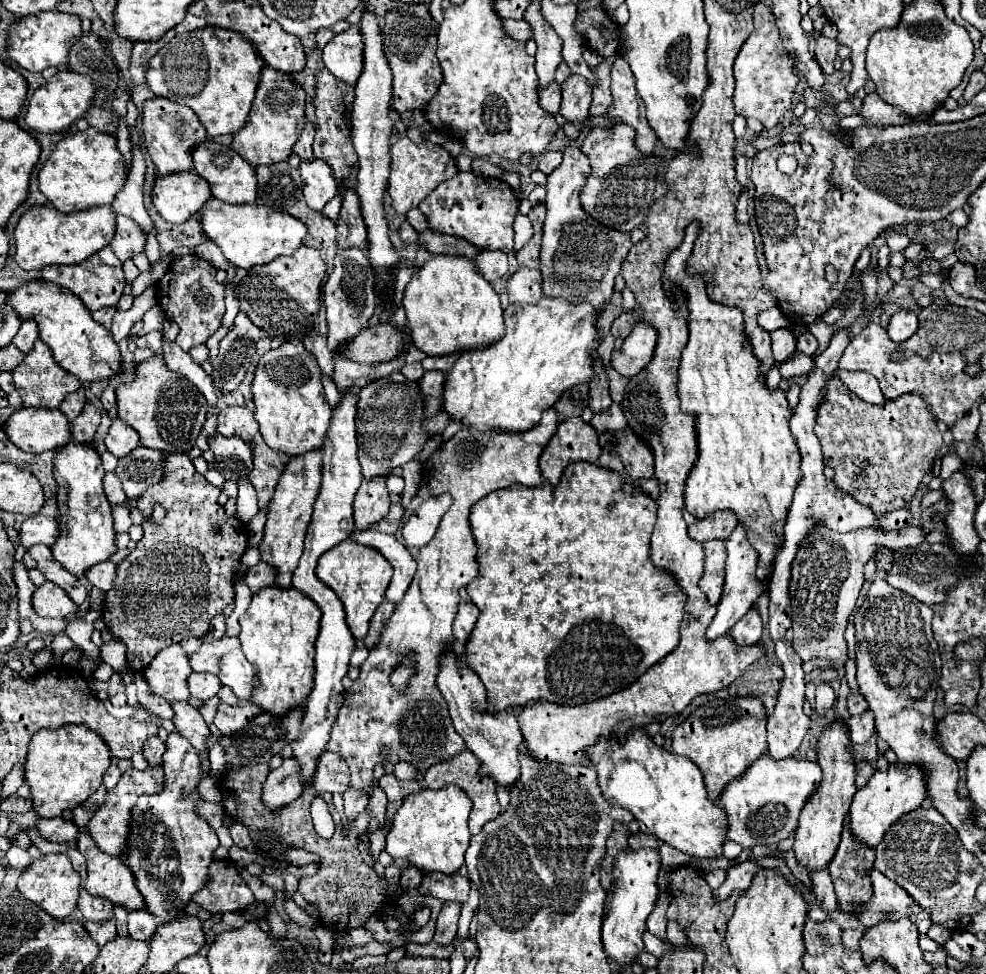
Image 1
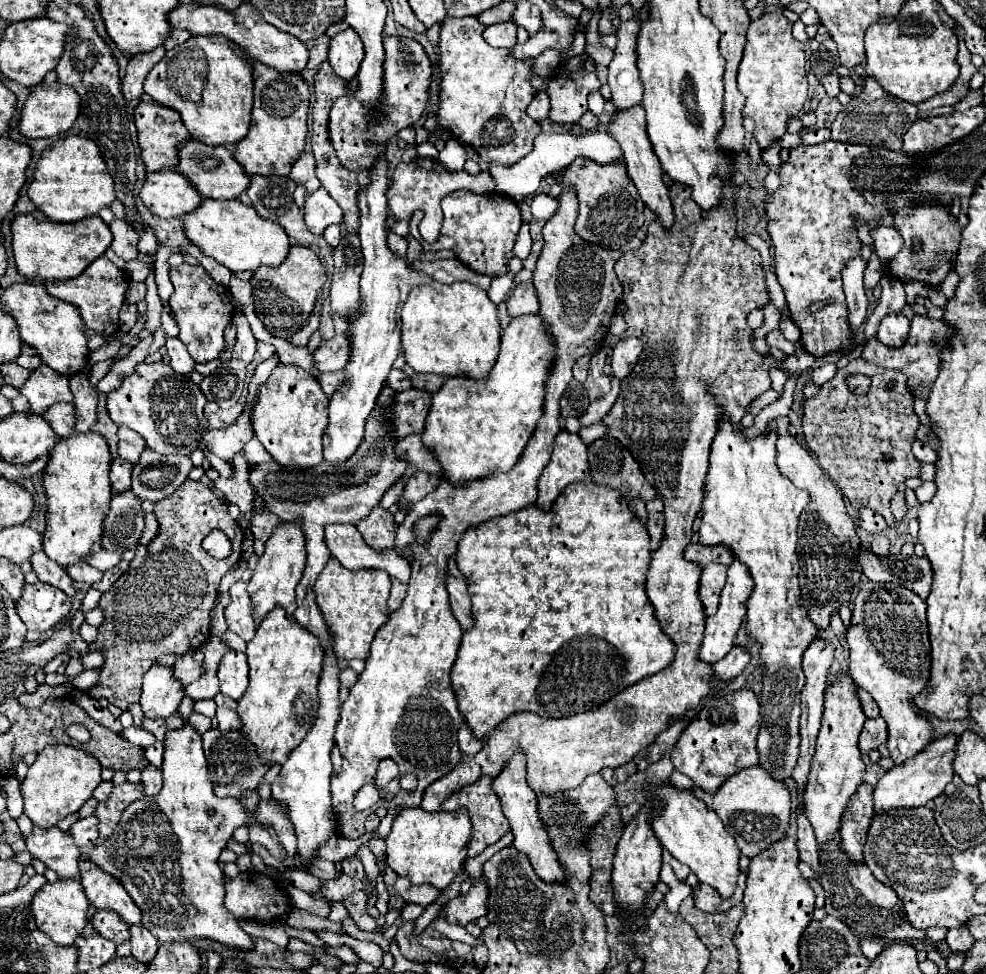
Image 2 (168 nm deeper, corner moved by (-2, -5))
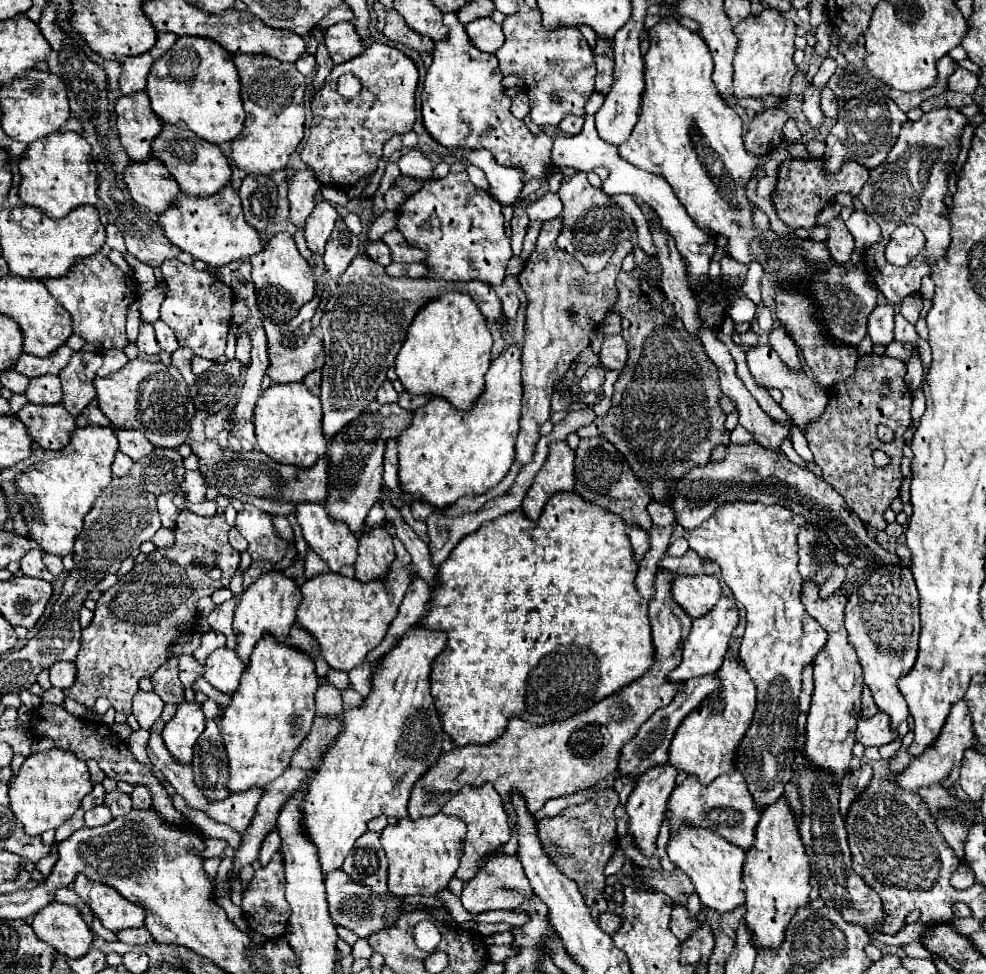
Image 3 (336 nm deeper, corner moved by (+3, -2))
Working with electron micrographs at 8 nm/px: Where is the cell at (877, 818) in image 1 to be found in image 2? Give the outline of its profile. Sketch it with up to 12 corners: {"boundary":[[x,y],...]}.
{"boundary":[[958,734],[894,766],[874,810],[926,806],[954,776]]}

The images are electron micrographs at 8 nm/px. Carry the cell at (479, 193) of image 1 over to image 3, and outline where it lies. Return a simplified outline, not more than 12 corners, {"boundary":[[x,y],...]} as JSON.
{"boundary":[[467,173],[427,179],[397,213],[433,275],[499,285],[499,201]]}

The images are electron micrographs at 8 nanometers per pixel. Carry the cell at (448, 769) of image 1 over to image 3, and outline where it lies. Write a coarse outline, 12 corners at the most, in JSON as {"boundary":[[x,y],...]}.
{"boundary":[[491,783],[467,785],[441,809],[467,823],[457,877],[507,843],[509,815]]}

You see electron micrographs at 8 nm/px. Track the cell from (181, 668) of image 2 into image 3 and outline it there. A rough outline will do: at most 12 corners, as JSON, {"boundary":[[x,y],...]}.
{"boundary":[[169,657],[155,675],[153,691],[165,703],[183,701],[179,657]]}

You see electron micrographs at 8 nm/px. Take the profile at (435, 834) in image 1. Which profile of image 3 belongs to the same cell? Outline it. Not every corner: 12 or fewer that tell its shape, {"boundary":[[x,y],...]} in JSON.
{"boundary":[[437,813],[381,833],[389,893],[435,895],[467,825]]}

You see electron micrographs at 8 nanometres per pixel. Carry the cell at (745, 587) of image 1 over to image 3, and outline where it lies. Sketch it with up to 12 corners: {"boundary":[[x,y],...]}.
{"boundary":[[721,595],[693,619],[671,681],[715,673],[739,623],[735,599]]}

